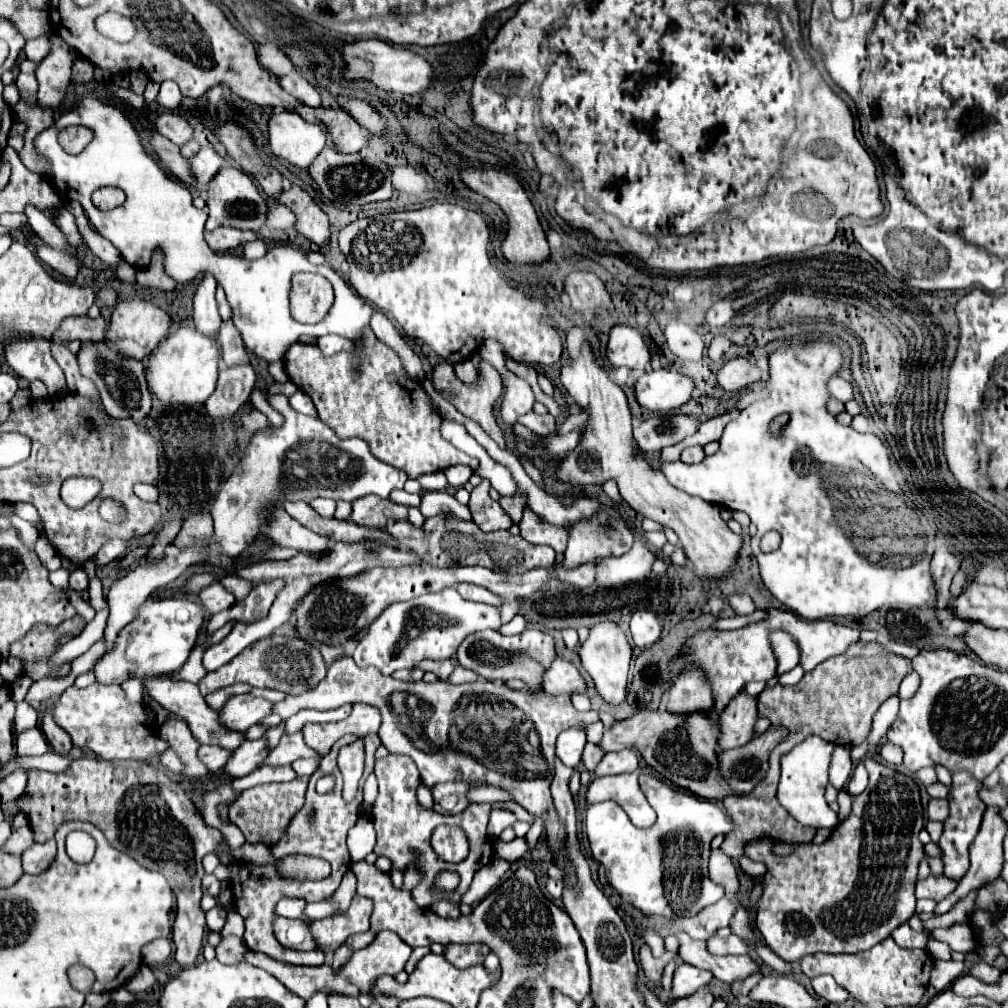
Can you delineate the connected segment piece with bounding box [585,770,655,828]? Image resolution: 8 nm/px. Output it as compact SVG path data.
M635 770L631 774L593 778L587 788L585 802L597 804L597 802L613 800L625 808L627 816L631 818L631 822L635 826L647 828L655 822L655 812L649 806L649 802L645 800L645 796L639 788L637 776L639 776L639 770Z

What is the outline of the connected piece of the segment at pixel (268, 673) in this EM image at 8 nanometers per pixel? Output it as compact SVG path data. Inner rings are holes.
M273 632L267 638L261 638L247 646L241 654L237 654L229 664L221 666L215 672L209 672L203 682L199 682L201 694L211 694L221 686L229 686L233 682L245 682L255 688L273 688L285 694L299 694L315 684L319 684L327 674L327 666L323 656L315 644L305 644L305 640L297 636L289 636L283 632Z

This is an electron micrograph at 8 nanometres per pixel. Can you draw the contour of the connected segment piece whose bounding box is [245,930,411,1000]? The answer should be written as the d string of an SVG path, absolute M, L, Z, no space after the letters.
M385 930L385 932L379 932L369 946L357 950L339 972L333 972L329 964L323 964L323 966L293 966L293 964L285 964L285 962L279 962L279 960L269 958L263 952L253 952L253 950L249 950L245 954L245 960L249 964L257 966L257 968L263 968L271 976L275 976L279 982L283 982L291 992L295 992L303 1000L309 1000L317 990L327 990L329 994L341 992L341 994L347 994L347 996L369 994L369 986L371 986L371 982L377 976L401 972L409 956L411 956L411 948L397 934Z

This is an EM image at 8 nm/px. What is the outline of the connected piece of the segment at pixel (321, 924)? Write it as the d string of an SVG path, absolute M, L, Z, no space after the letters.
M355 896L349 910L345 914L329 916L323 920L315 920L309 928L321 946L323 952L337 950L353 932L365 932L369 930L369 918L371 918L373 902L367 898Z

